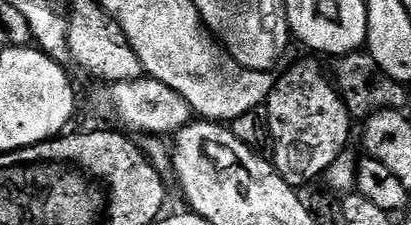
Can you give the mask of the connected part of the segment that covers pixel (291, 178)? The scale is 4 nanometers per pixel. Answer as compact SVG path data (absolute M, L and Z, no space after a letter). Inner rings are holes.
M300 61L293 69L276 77L276 86L267 99L270 115L270 131L272 132L271 162L282 175L286 183L294 187L308 185L312 180L323 178L324 173L338 159L338 155L349 148L348 136L352 133L353 118L348 116L348 108L340 97L340 91L335 84L320 70L316 61Z

